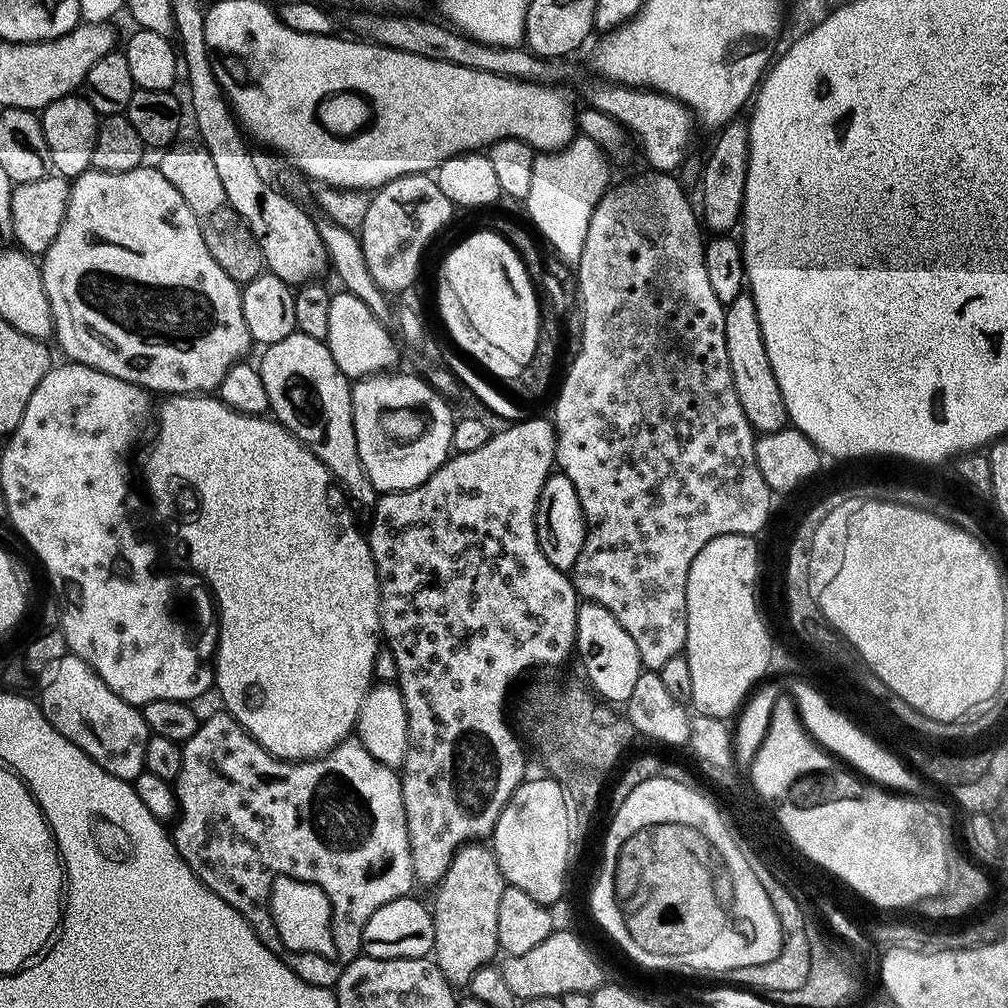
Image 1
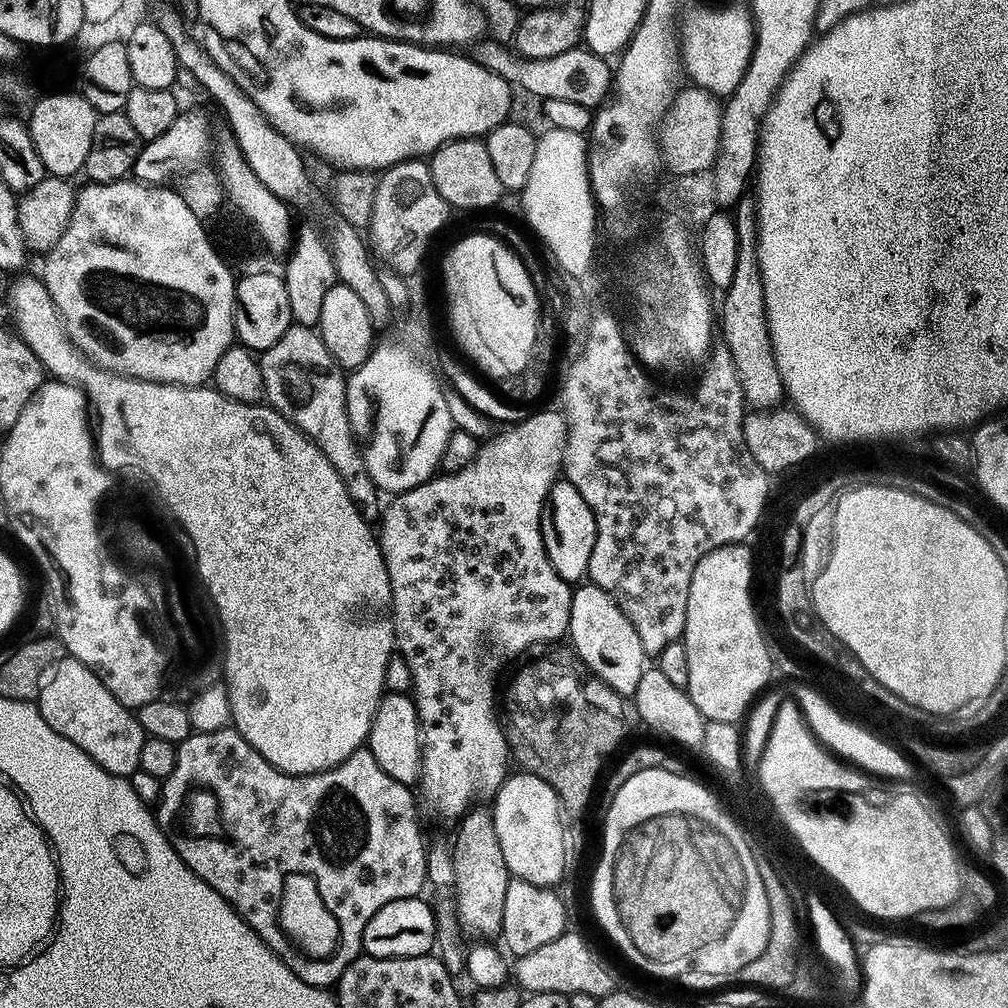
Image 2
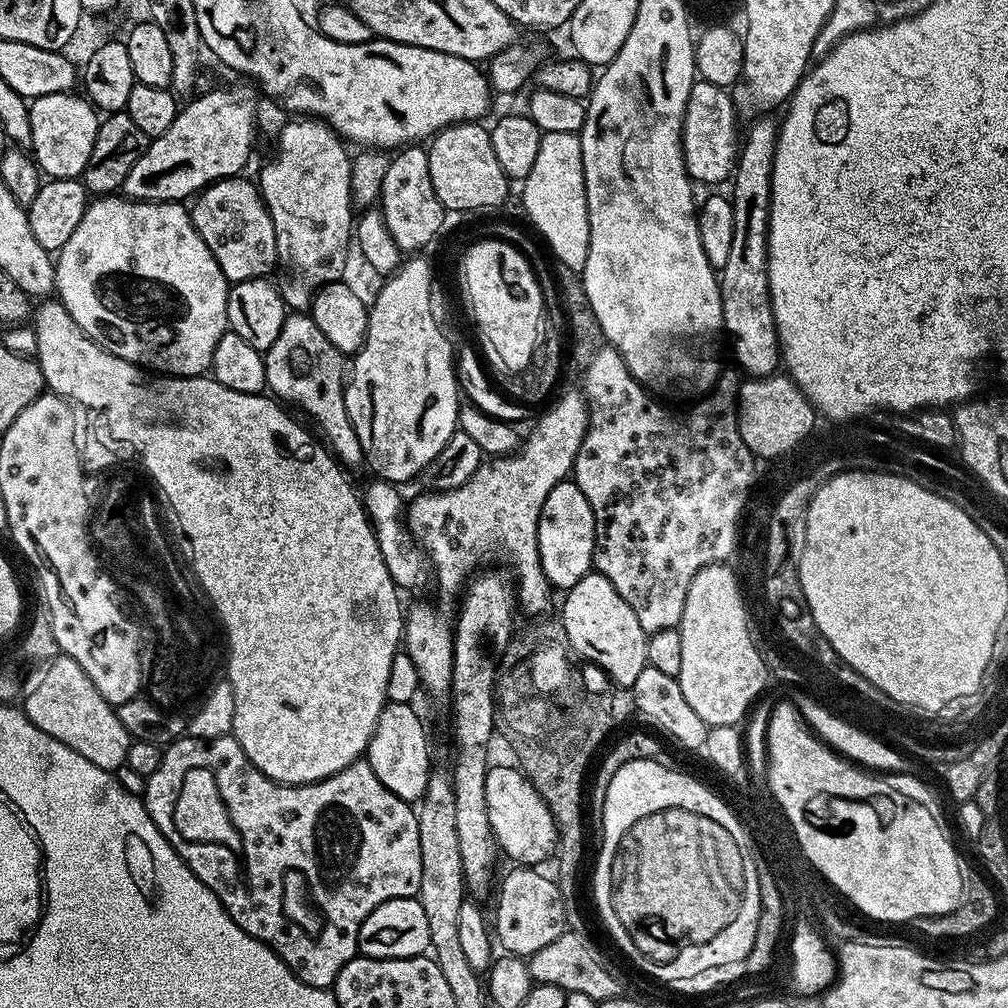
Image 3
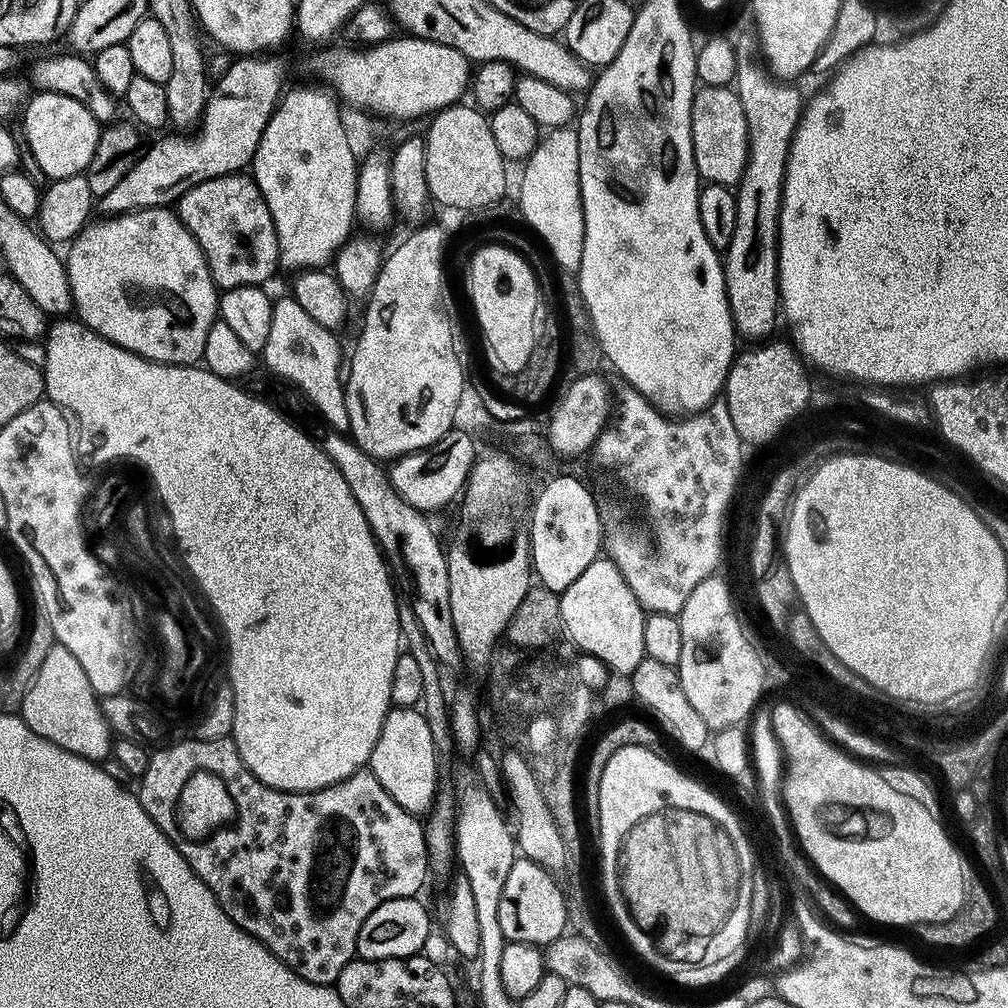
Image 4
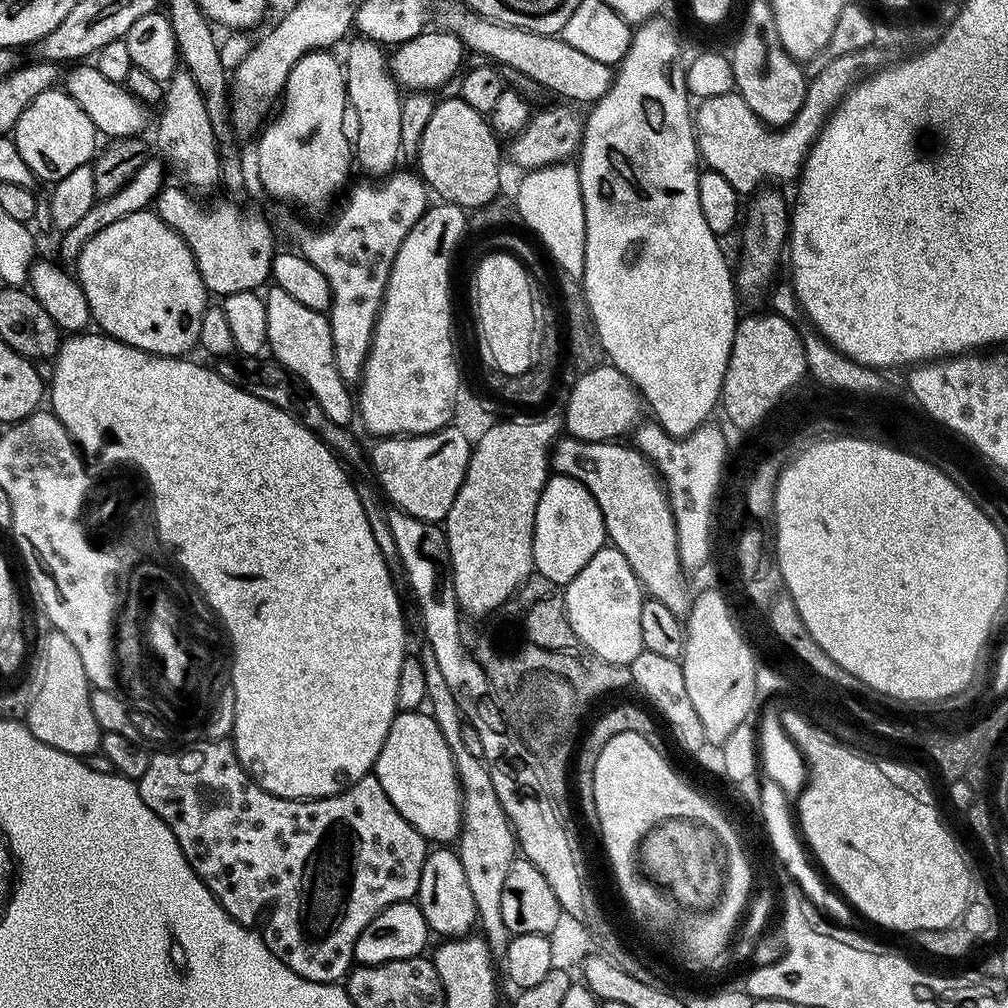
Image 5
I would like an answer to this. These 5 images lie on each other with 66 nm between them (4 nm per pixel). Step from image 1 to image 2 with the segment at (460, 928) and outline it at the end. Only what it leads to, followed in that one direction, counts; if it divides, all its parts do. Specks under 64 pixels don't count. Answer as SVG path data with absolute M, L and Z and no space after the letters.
M476 806L464 813L459 821L456 841L450 847L453 860L453 884L456 892L454 909L461 929L473 928L476 932L495 933L500 927L500 907L506 900L506 886L510 873L506 858L502 858L502 846L494 830L491 811Z

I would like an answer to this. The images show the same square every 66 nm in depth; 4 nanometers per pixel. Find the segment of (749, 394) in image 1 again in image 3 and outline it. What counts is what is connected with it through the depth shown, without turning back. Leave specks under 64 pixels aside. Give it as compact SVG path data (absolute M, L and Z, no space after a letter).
M761 114L747 125L748 134L743 135L742 147L731 177L730 199L734 210L734 238L730 245L730 255L726 266L718 269L720 301L722 302L723 331L732 335L732 352L740 363L740 368L749 377L773 375L781 367L780 339L776 333L774 310L768 285L768 215L770 214L770 194L772 193L772 163L776 153L777 121L771 115Z

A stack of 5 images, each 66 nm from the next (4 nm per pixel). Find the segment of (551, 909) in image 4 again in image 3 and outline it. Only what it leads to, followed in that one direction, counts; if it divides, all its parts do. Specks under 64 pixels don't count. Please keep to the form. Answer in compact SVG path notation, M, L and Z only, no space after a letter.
M512 866L512 869L509 870L508 873L505 874L504 877L499 877L498 880L498 888L500 884L500 893L496 896L496 930L494 926L494 936L495 939L498 941L500 939L500 944L505 953L511 954L513 956L518 956L521 958L527 958L535 954L538 950L542 950L542 946L550 946L550 942L554 942L554 938L558 938L561 936L562 933L566 930L566 925L564 923L564 910L563 910L563 900L562 900L562 894L559 893L559 886L556 885L555 879L550 875L543 876L542 873L540 873L540 870L537 870L535 867L532 866Z

